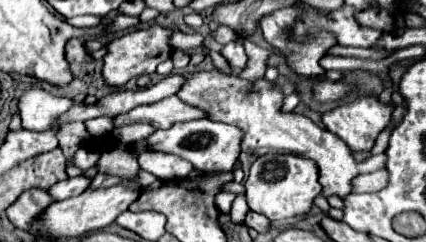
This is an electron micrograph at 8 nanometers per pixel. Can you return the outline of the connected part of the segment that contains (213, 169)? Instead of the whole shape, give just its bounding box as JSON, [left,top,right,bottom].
[132,119,242,173]

